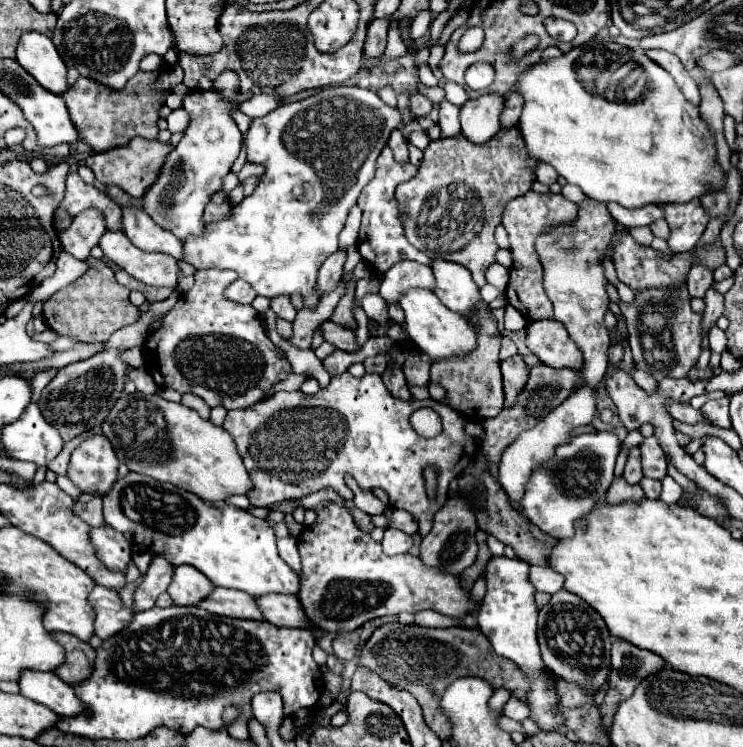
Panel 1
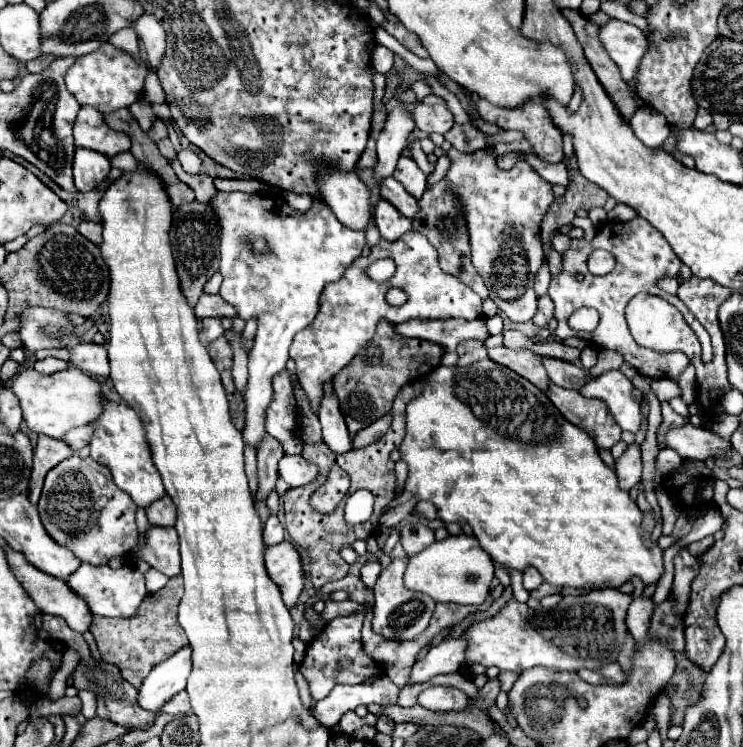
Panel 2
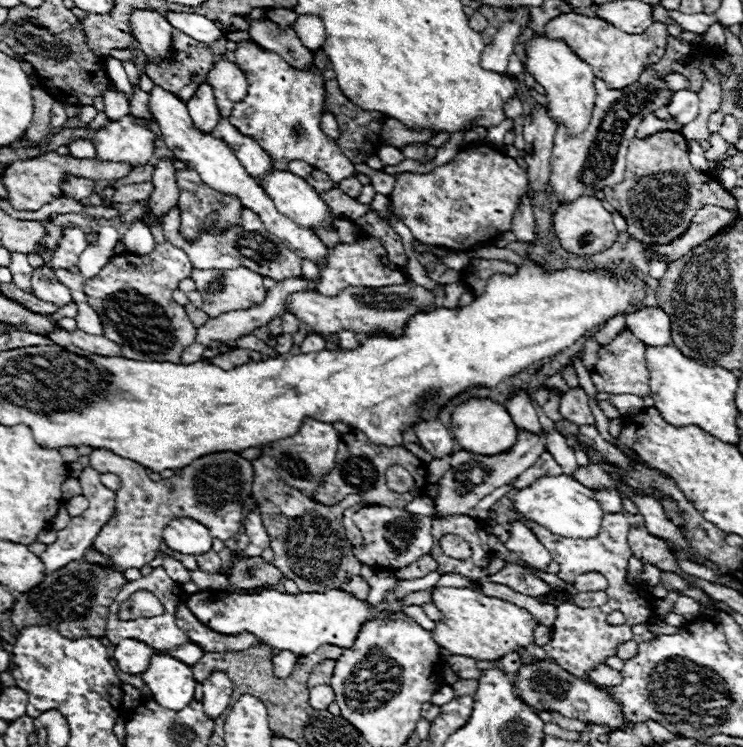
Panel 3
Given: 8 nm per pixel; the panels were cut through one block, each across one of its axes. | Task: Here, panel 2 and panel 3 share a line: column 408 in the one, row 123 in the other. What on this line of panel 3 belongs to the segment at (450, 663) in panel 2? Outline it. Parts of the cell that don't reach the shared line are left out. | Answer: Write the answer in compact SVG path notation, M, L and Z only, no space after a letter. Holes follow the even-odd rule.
M678 90L672 96L672 102L668 104L668 112L678 124L688 124L698 116L698 102L700 100L698 100L698 96L694 92Z

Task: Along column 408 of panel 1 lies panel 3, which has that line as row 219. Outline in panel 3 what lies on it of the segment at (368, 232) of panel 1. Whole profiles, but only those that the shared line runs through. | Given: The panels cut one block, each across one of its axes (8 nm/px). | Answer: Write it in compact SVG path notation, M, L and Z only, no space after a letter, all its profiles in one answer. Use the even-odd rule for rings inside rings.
M174 206L170 210L170 214L166 214L166 224L164 226L164 236L170 244L182 248L188 252L190 262L194 268L222 268L222 270L234 270L240 266L246 266L254 272L258 272L260 276L268 276L274 280L286 280L292 276L302 276L302 260L290 252L288 248L284 248L280 242L274 240L274 236L270 236L270 232L266 232L264 224L260 222L260 218L252 212L252 210L242 210L242 228L236 226L228 232L220 232L220 234L202 234L196 242L188 242L178 234L180 228L180 212Z

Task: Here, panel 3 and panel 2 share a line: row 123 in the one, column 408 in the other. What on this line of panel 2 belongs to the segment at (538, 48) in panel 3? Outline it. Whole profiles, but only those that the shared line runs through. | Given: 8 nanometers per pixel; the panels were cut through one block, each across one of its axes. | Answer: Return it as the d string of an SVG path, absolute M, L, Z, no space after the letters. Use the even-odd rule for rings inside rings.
M460 534L450 536L442 542L434 542L420 554L410 556L404 574L404 586L414 592L422 592L436 602L482 604L490 590L492 578L494 578L492 558L478 546L476 538Z

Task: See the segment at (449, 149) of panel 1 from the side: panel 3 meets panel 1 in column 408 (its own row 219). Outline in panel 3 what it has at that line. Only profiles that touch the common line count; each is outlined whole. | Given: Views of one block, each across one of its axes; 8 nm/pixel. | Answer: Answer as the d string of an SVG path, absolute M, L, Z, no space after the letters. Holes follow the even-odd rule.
M186 168L186 170L178 170L176 172L176 182L178 188L184 192L192 192L192 194L180 194L178 200L178 210L180 210L180 234L186 236L186 240L194 240L200 232L218 232L218 230L228 230L230 226L238 226L242 222L242 202L238 200L238 196L232 194L222 194L210 186L206 186L198 172L194 168Z

